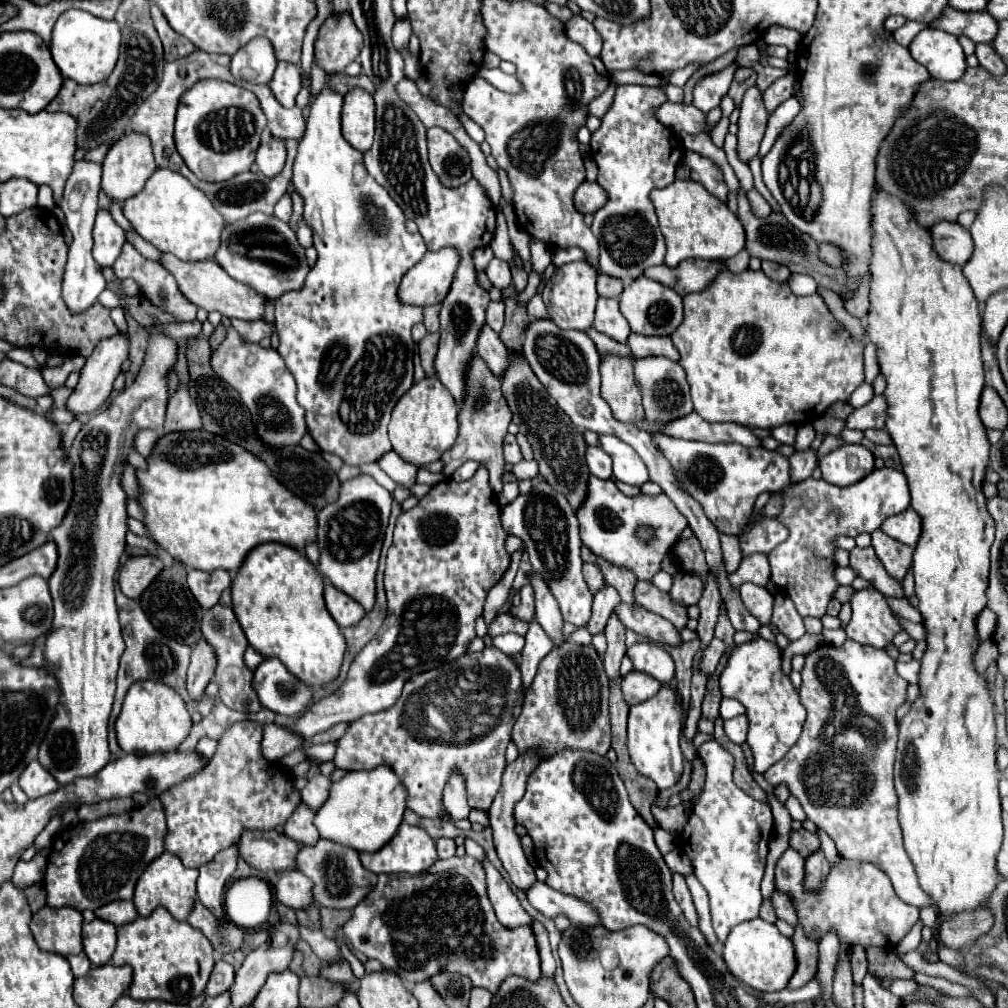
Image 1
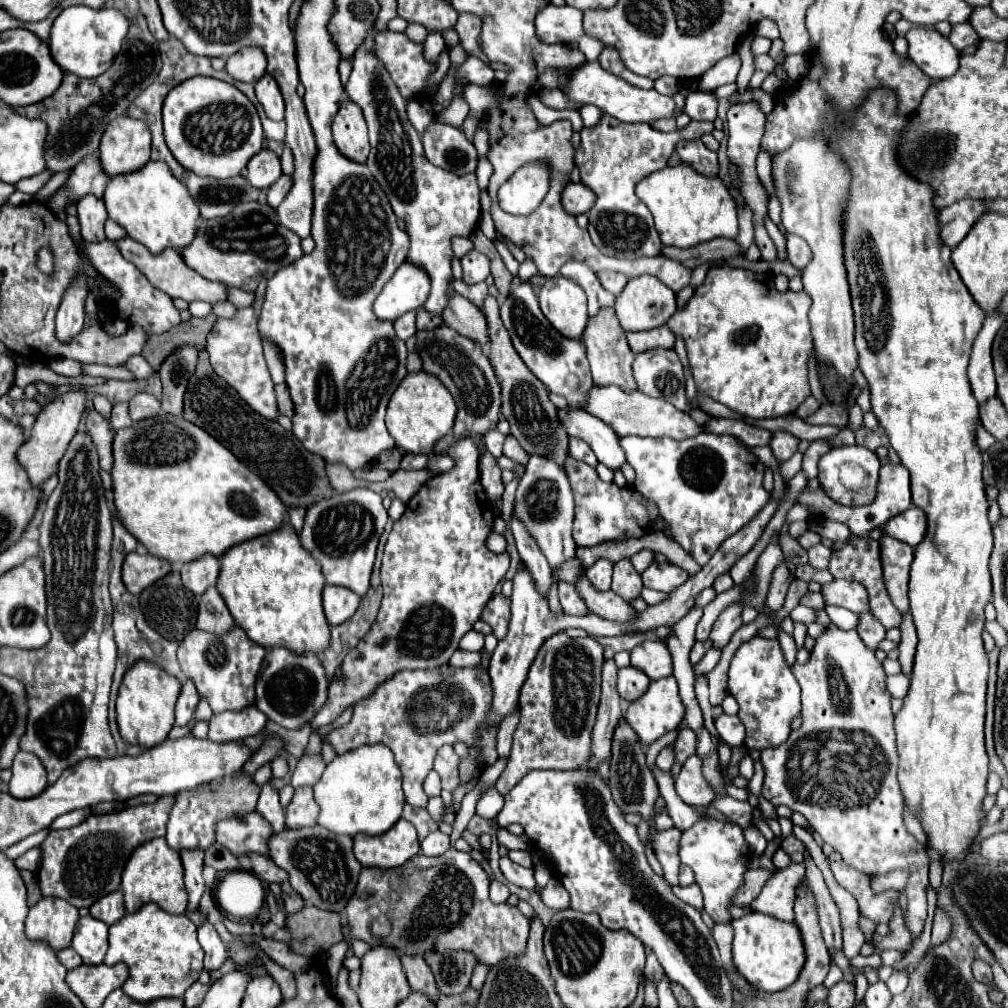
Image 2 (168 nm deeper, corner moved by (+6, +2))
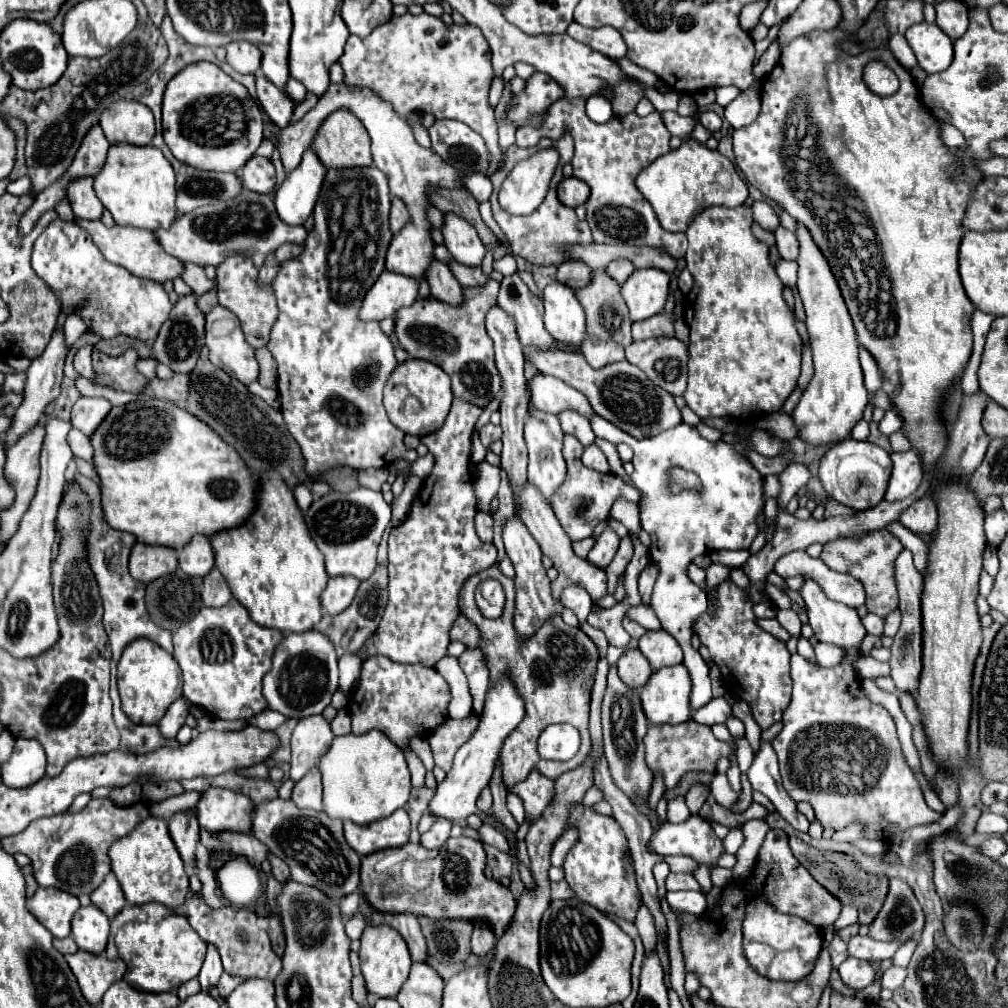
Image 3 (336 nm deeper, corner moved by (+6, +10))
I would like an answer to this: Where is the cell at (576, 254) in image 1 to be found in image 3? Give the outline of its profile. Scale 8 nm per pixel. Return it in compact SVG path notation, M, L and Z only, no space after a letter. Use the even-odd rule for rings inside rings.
M565 261L557 267L557 281L567 285L567 287L581 287L585 283L589 283L589 273L591 269L585 267L585 263L577 263L577 261Z

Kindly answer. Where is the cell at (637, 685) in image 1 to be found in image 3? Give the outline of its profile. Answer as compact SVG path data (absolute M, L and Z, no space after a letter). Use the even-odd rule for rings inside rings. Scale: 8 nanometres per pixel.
M625 649L617 661L617 669L621 681L631 689L641 689L653 673L651 665L647 663L645 655L641 655L639 649Z

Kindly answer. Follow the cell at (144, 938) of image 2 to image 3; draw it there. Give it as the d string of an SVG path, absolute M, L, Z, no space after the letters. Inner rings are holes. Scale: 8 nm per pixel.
M159 903L125 905L125 909L111 921L111 933L105 957L123 959L127 963L125 981L149 993L175 991L181 983L199 975L205 959L205 941L189 927L185 919L173 915L171 909Z

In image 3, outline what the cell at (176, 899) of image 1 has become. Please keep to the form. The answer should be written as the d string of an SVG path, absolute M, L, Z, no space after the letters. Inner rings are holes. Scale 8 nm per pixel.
M149 817L141 821L127 837L115 841L109 849L109 859L111 871L115 873L125 899L131 905L161 903L173 909L177 907L177 903L183 903L185 895L189 893L185 865L177 855L177 847L167 829L167 821L161 817Z

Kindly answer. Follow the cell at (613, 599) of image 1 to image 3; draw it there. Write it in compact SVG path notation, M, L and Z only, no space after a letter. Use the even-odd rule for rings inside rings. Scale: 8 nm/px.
M607 525L607 527L603 529L601 537L597 539L595 547L589 551L587 559L589 559L591 563L595 563L599 569L605 569L605 567L611 563L611 559L615 557L617 549L619 549L619 537L617 537L617 533Z

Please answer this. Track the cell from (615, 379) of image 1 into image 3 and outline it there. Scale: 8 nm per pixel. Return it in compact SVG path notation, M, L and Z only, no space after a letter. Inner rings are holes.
M593 271L591 281L585 287L575 289L575 297L585 309L587 323L589 323L589 333L599 337L599 343L583 343L581 353L589 361L593 369L605 367L615 361L625 359L625 347L631 343L631 319L627 305L621 297L621 285L617 285L615 279L611 279L605 271Z

